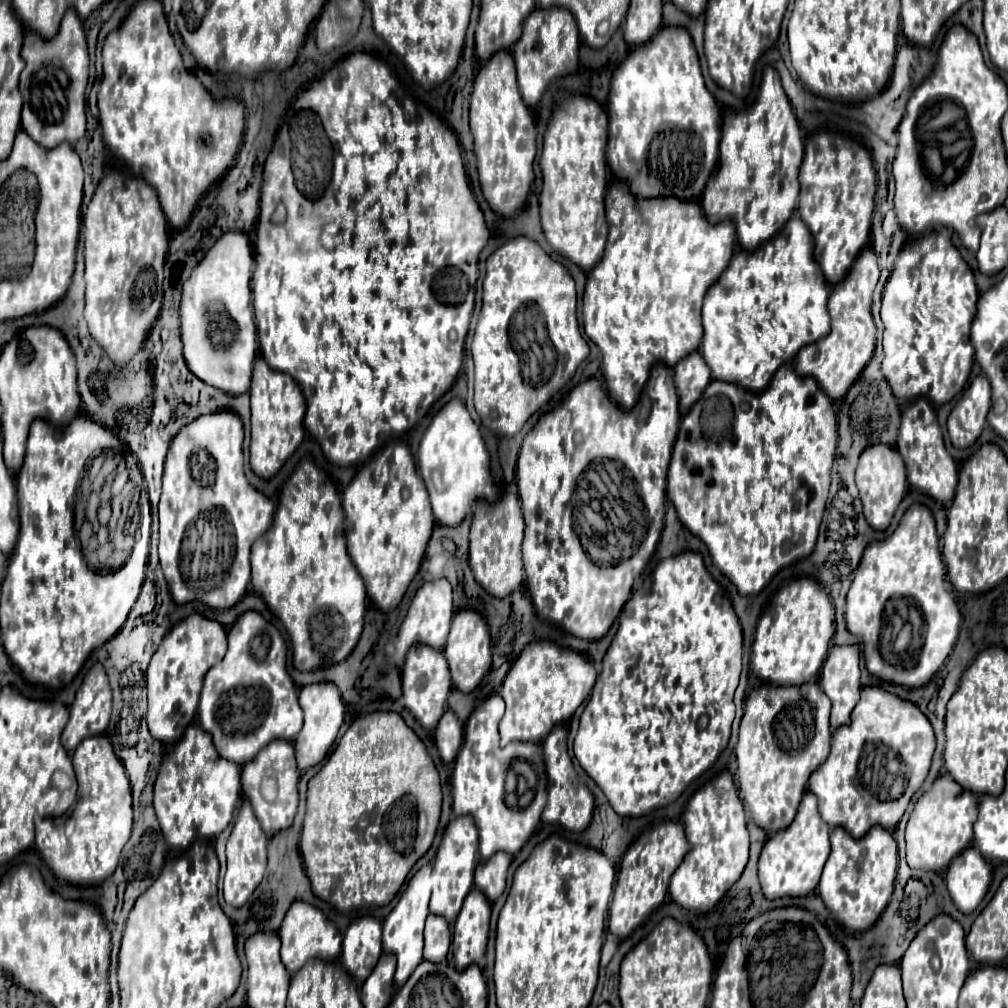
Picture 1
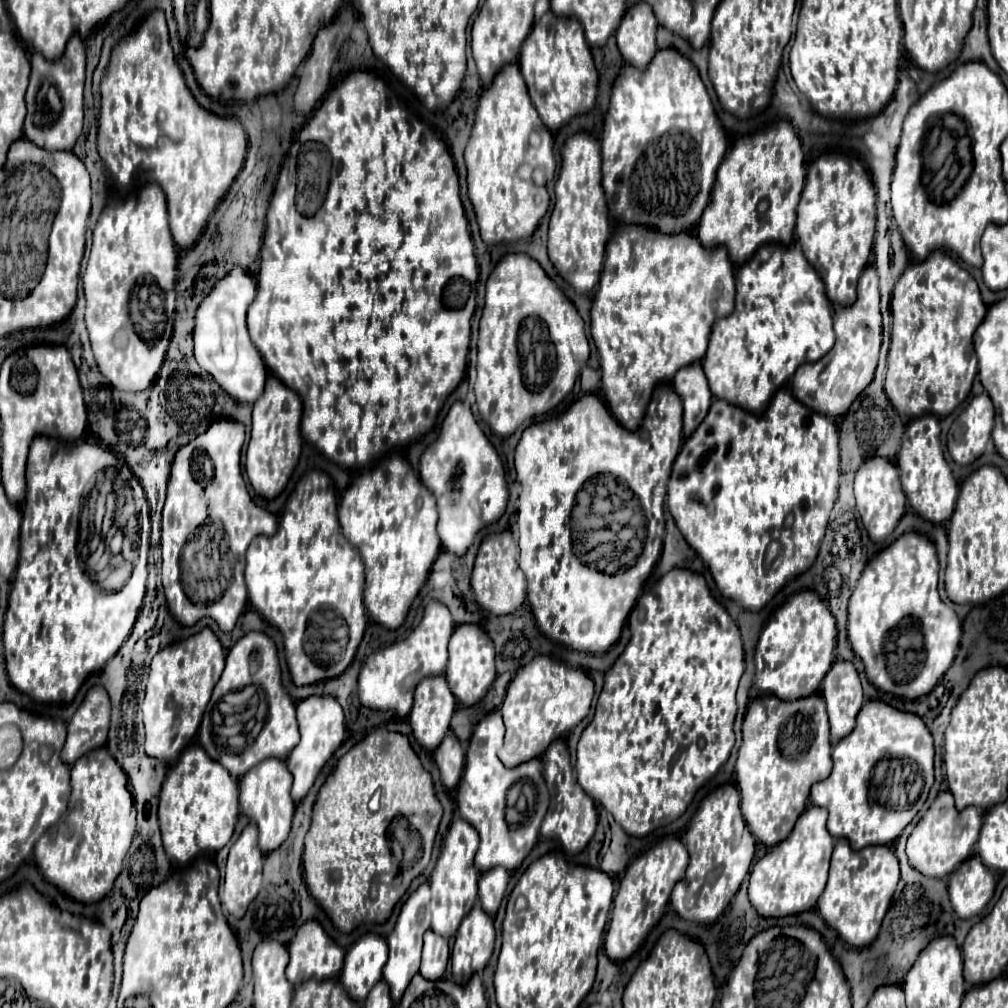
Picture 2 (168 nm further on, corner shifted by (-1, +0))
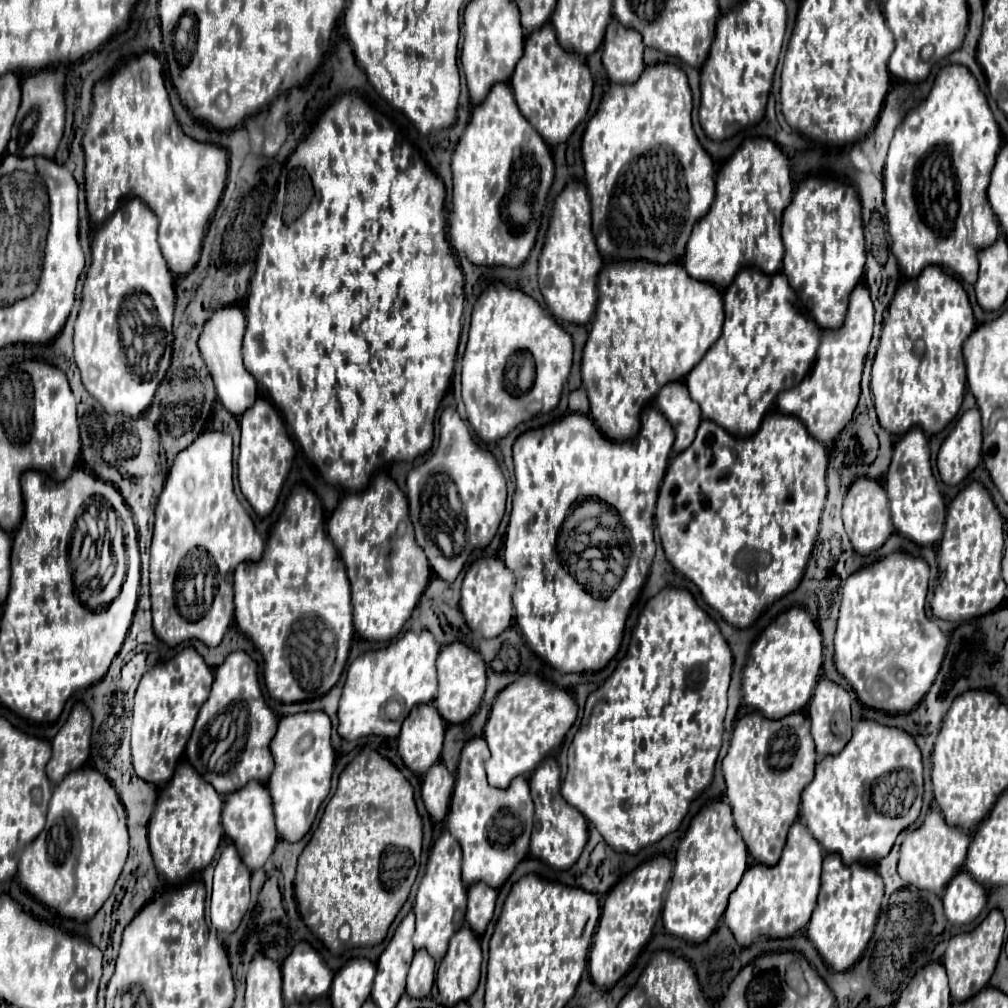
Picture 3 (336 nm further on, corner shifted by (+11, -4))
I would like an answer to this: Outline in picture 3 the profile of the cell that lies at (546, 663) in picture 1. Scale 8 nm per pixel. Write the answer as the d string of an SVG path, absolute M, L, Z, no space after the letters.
M533 673L523 675L523 679L517 679L507 687L507 691L501 691L491 707L491 715L483 731L483 739L491 749L491 757L487 761L491 787L503 789L519 775L529 777L539 761L563 743L575 717L577 705L571 695Z

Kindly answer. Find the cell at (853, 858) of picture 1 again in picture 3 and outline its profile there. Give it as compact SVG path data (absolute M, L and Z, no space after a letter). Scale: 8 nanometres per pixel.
M835 853L825 857L821 893L813 917L807 925L807 937L833 971L847 971L847 967L853 967L859 961L875 931L881 899L883 879L877 875L875 869L863 867L859 863L847 867Z

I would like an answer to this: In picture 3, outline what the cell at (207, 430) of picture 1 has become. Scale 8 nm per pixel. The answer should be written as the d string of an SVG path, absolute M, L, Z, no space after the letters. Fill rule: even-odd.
M207 431L199 435L177 455L155 509L151 545L151 613L157 639L169 647L191 639L199 639L207 647L217 647L233 623L233 571L243 561L261 559L263 549L265 543L261 535L255 531L251 517L233 491L231 435L221 431ZM211 559L217 565L217 589ZM211 595L215 595L213 603ZM177 607L183 615L187 615L187 619L177 611ZM207 607L211 609L207 611ZM203 611L205 617L199 619Z

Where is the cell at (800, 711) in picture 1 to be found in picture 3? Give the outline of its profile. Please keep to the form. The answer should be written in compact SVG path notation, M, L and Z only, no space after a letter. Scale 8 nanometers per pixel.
M749 713L735 723L731 747L727 757L723 759L723 775L725 775L725 793L729 805L733 809L735 825L743 835L743 841L749 853L763 865L775 865L781 859L781 851L787 839L789 827L795 823L801 803L801 791L807 783L811 783L815 775L815 743L809 731L809 719L803 713L787 715L783 719L767 719L763 715Z

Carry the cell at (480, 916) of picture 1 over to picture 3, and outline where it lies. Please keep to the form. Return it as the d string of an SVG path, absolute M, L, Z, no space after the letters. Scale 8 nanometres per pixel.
M461 927L449 941L449 949L445 953L445 959L441 961L437 969L437 989L441 995L441 1003L445 1007L453 1007L459 1001L469 1001L469 997L477 991L481 977L481 947L477 937L469 927Z

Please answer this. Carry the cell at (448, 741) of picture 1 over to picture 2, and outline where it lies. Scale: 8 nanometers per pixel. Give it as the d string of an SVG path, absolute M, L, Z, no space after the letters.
M449 731L447 739L443 739L443 743L435 749L435 761L439 765L443 785L447 789L453 789L461 779L463 763L465 763L463 747L461 747L459 739L455 739L453 731Z

